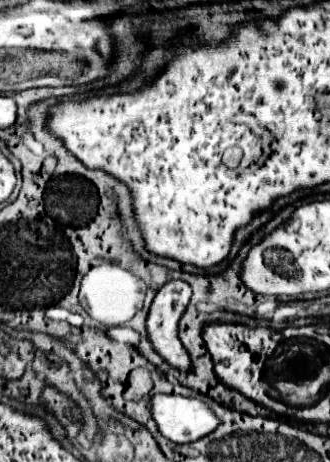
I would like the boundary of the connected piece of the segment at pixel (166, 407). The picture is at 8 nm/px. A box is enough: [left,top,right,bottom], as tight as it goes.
[151,394,221,444]

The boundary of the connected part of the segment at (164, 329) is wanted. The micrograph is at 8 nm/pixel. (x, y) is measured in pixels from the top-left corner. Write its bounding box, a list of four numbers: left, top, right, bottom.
[147,280,191,370]

